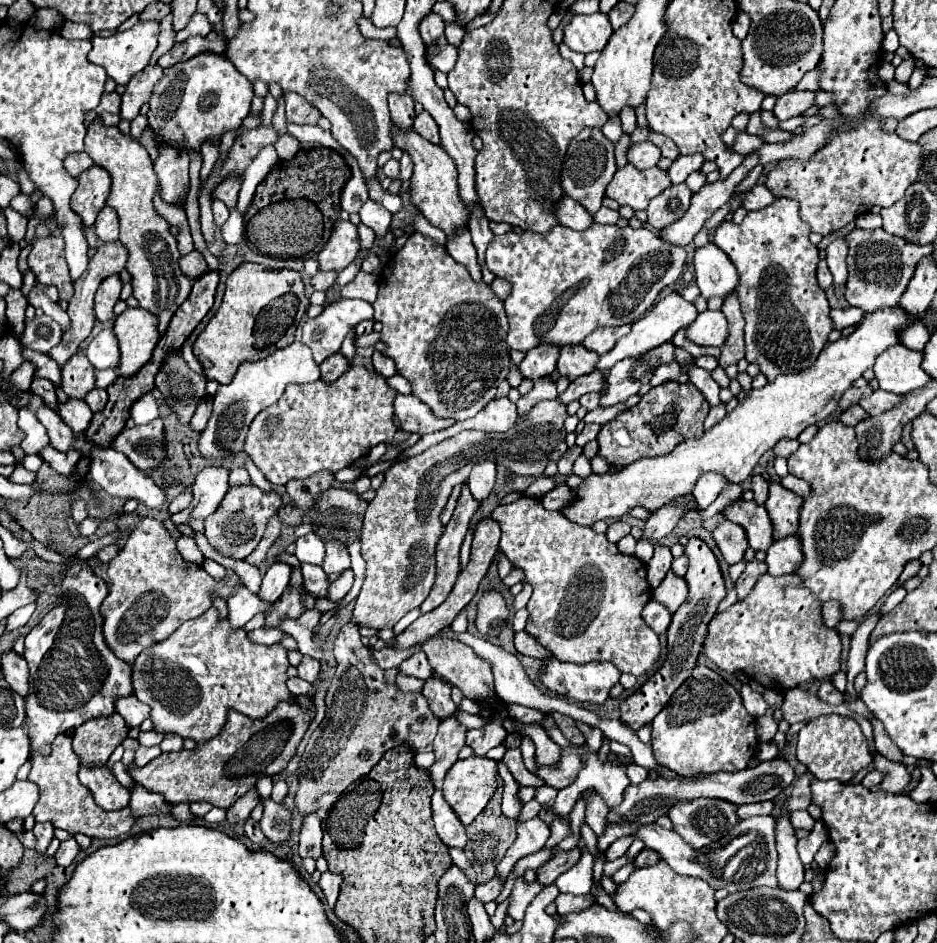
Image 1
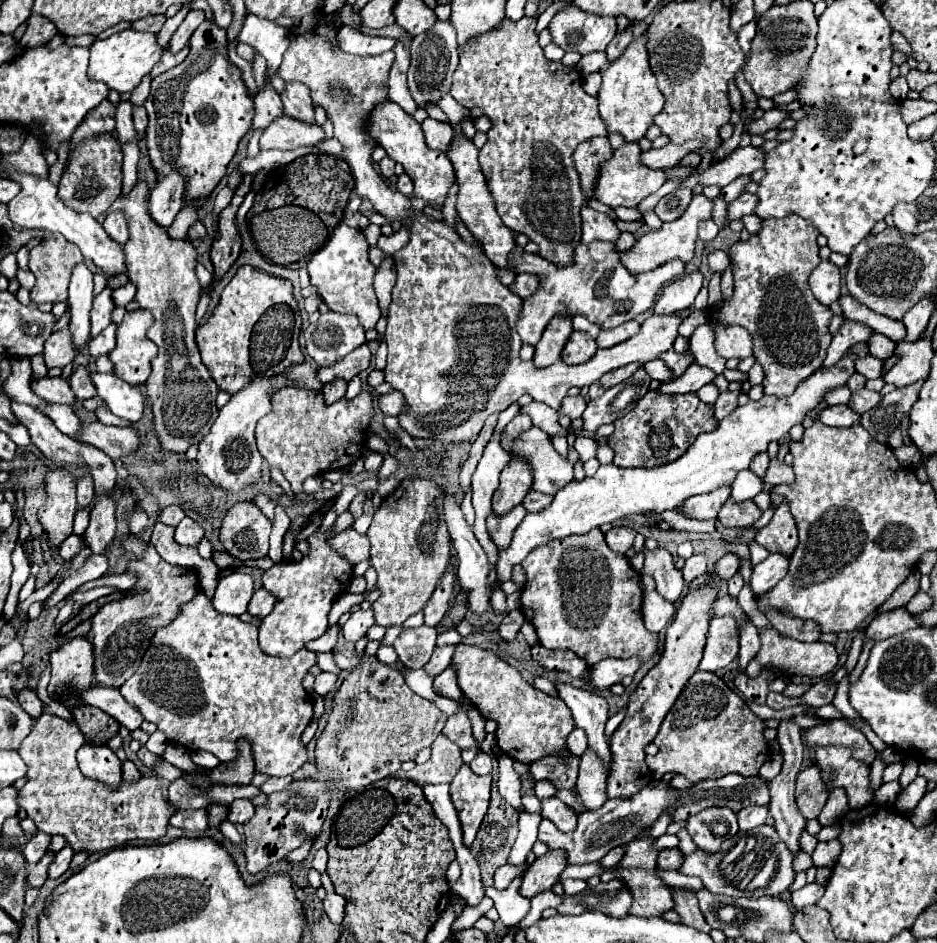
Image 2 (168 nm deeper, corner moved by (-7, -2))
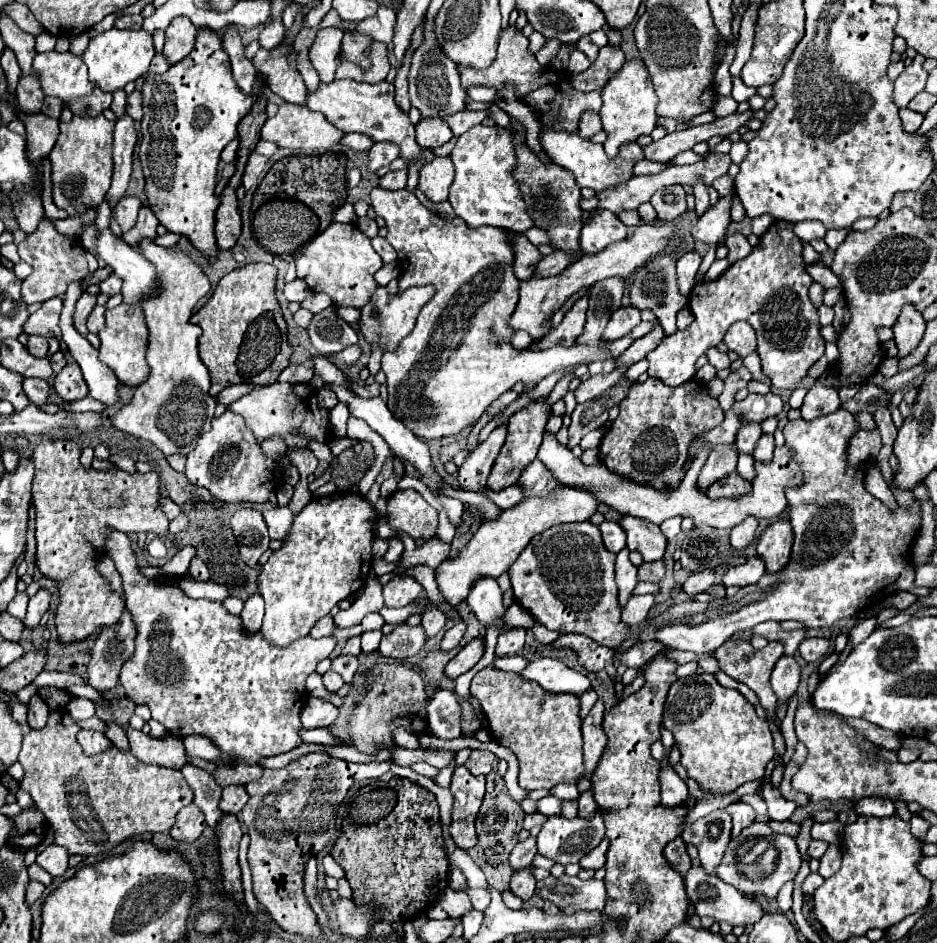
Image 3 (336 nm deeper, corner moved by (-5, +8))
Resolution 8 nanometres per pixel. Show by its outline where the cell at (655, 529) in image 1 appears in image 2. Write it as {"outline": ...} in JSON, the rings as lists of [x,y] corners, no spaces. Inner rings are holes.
{"outline":[[[716,488],[714,492],[692,496],[690,500],[686,500],[682,510],[686,512],[686,516],[698,518],[698,520],[710,520],[710,518],[716,518],[720,506],[728,500],[728,496],[730,496],[730,488]]]}

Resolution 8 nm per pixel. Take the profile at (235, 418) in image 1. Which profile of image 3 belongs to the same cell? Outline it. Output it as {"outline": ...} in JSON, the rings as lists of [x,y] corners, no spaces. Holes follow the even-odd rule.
{"outline":[[[226,410],[222,416],[212,418],[212,428],[198,440],[196,448],[188,454],[186,476],[192,484],[208,488],[214,498],[222,502],[266,502],[268,490],[274,486],[278,464],[262,454],[254,434],[244,424],[240,414]]]}

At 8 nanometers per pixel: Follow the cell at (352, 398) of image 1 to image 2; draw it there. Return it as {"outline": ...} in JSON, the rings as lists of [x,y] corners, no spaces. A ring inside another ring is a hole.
{"outline":[[[282,388],[272,396],[272,410],[256,424],[256,444],[270,466],[278,466],[290,482],[294,494],[302,492],[302,482],[328,470],[340,470],[362,456],[364,430],[372,418],[372,398],[360,392],[354,400],[338,400],[326,406],[322,392]]]}

